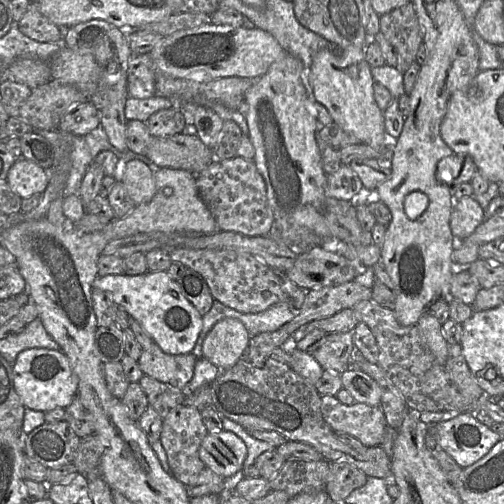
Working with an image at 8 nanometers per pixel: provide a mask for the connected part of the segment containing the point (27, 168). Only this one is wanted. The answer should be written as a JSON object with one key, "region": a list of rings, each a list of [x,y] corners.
{"region":[[[18,159],[10,168],[7,184],[21,199],[42,194],[49,183],[49,173],[32,161]]]}

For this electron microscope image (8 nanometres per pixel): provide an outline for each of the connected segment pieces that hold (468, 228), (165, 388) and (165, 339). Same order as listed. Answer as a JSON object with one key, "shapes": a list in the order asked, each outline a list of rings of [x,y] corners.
{"shapes":[[[[473,196],[455,200],[450,216],[450,228],[455,243],[463,242],[484,220],[484,210]]],[[[143,375],[138,384],[145,392],[149,405],[161,418],[165,418],[172,409],[185,403],[184,390],[159,382],[147,375]]],[[[166,271],[97,276],[92,287],[110,293],[111,299],[118,307],[135,319],[164,353],[179,355],[192,352],[202,328],[202,316]]]]}

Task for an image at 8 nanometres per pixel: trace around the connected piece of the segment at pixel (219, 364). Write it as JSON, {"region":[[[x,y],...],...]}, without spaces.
{"region":[[[224,318],[207,333],[202,344],[203,357],[220,371],[227,370],[245,356],[249,339],[242,322]]]}

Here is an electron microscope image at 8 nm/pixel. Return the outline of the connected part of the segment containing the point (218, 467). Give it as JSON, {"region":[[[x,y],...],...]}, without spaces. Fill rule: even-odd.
{"region":[[[225,430],[208,433],[199,448],[199,458],[205,467],[226,480],[243,477],[246,455],[245,443]]]}

